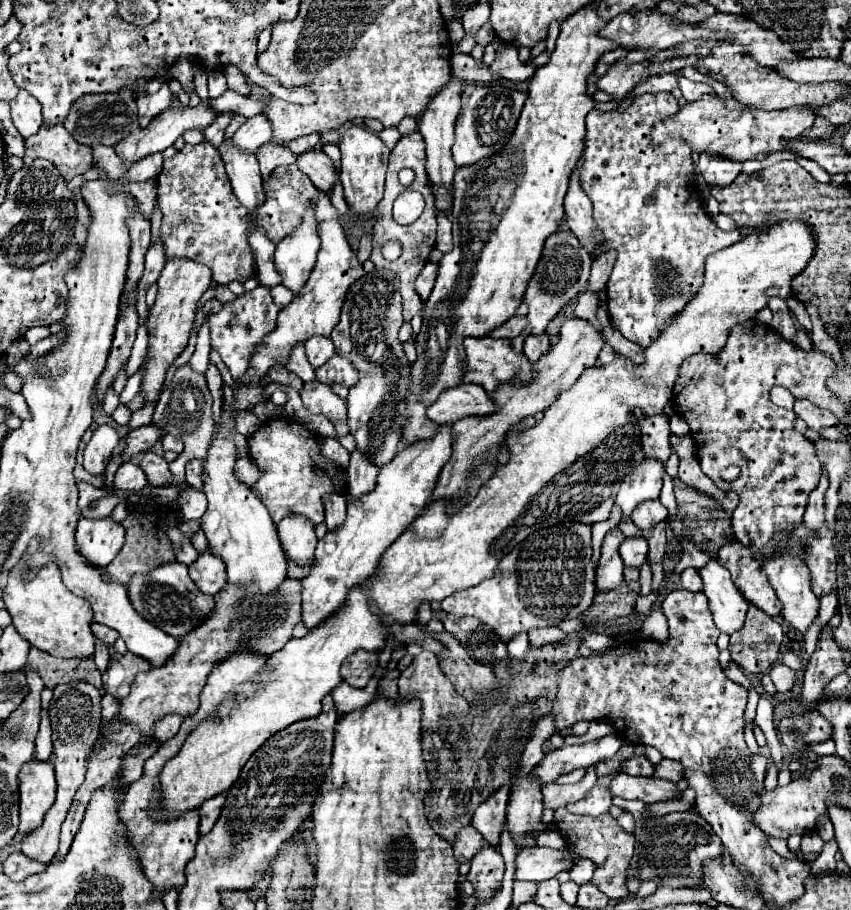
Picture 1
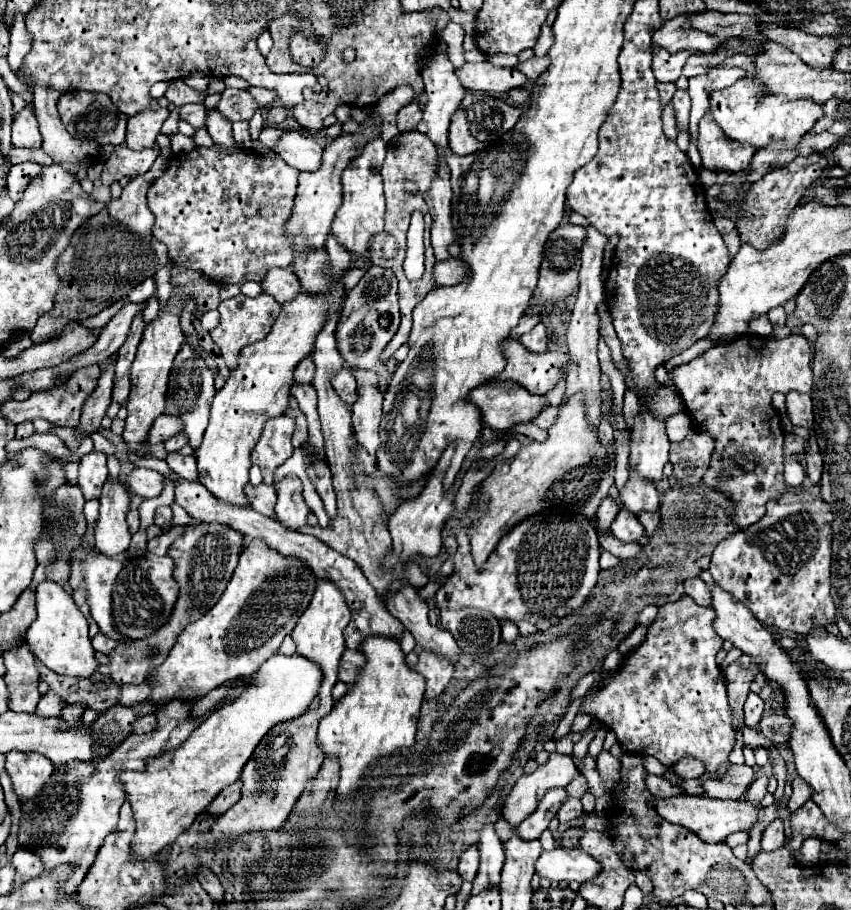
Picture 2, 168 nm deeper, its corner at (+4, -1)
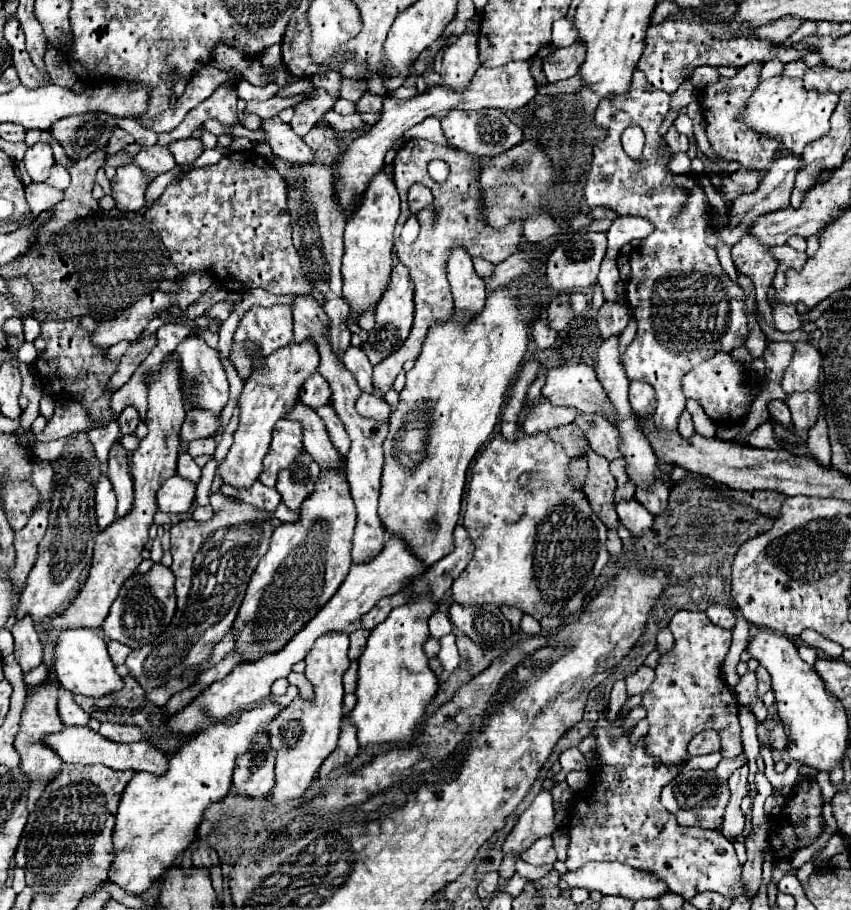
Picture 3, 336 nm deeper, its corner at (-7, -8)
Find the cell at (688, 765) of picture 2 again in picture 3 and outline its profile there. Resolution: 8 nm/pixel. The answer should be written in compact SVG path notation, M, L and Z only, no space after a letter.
M736 756L736 758L722 758L720 760L720 764L714 768L714 774L720 778L720 780L728 780L730 778L730 774L738 768L738 766L742 766L746 762L746 758L744 756Z

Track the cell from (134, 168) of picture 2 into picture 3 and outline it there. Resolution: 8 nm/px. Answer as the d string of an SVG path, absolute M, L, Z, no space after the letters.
M126 164L116 168L116 178L112 180L112 198L116 200L116 208L130 212L138 210L144 204L144 192L154 178L140 170L136 164Z

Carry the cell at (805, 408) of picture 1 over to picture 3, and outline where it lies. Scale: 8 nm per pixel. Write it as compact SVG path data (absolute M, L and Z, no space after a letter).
M796 392L786 398L786 404L792 412L792 422L794 422L796 430L808 432L816 424L818 412L820 412L820 396L818 394Z

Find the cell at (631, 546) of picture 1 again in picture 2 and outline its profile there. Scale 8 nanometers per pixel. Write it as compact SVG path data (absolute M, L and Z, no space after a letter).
M621 509L611 523L611 533L623 543L633 543L645 535L645 529L633 513L629 513L627 509Z

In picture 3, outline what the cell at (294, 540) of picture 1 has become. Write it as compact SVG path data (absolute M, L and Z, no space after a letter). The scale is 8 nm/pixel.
M302 452L290 468L280 470L276 490L280 492L282 502L288 506L288 510L292 512L300 510L302 502L308 498L308 494L312 494L318 476L320 466L306 452Z

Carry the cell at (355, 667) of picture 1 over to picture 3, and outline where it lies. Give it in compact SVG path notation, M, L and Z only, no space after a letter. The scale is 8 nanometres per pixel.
M350 662L350 668L344 674L344 692L356 690L356 678L358 678L358 662Z

